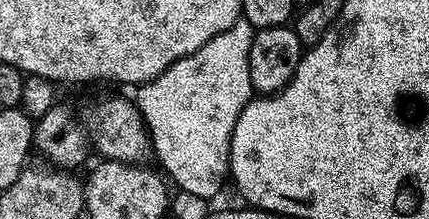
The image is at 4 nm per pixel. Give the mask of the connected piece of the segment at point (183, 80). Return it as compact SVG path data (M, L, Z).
M239 19L232 27L228 27L228 31L224 31L220 35L216 35L212 39L208 39L208 43L204 43L204 47L200 47L196 51L192 51L192 55L188 55L184 59L180 59L176 63L172 63L172 67L168 67L168 71L164 71L156 79L146 82L145 85L137 86L136 104L138 110L141 111L142 117L146 120L146 127L150 131L151 142L155 137L174 137L174 145L168 150L170 157L170 177L169 180L179 185L186 193L191 193L194 197L214 197L222 189L222 184L227 184L228 174L230 171L230 144L232 143L232 133L236 127L236 121L240 119L240 113L244 111L246 104L252 99L254 93L254 84L250 78L248 71L248 51L252 51L252 39L256 30L244 19Z

